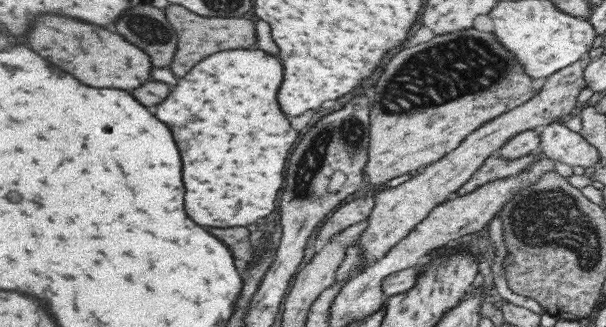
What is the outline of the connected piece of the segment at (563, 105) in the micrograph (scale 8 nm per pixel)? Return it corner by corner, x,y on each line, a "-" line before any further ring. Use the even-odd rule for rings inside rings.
583,56
569,66
556,70
553,74
546,76
544,85
529,100
523,101
523,104
488,120
470,132
463,141
459,142
457,148
441,159
423,167
422,170
410,176
409,180
394,188
372,192
375,204
368,216
367,226
358,240
360,272
377,260
383,259
391,247
414,230
417,224
422,223
435,206
446,202
447,196
463,186
483,165
484,160
494,156
509,138
524,130
541,128
567,119
571,113
575,112
577,102
575,98
579,90
586,87
582,75
583,69
589,62
589,57

